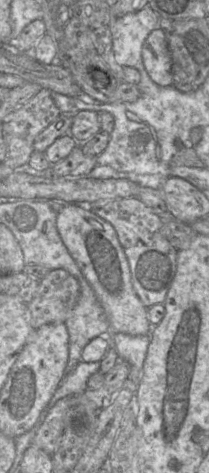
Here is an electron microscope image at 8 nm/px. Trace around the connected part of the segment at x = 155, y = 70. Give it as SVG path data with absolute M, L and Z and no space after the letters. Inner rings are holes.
M159 28L148 35L142 47L142 60L155 84L161 87L172 86L171 56L164 30Z

